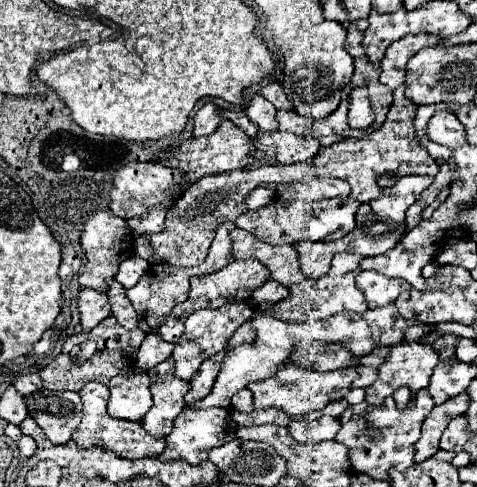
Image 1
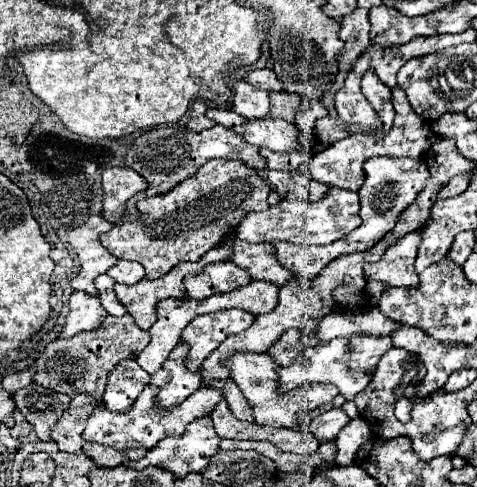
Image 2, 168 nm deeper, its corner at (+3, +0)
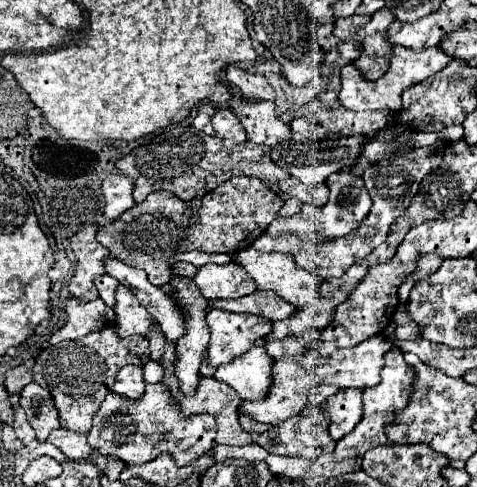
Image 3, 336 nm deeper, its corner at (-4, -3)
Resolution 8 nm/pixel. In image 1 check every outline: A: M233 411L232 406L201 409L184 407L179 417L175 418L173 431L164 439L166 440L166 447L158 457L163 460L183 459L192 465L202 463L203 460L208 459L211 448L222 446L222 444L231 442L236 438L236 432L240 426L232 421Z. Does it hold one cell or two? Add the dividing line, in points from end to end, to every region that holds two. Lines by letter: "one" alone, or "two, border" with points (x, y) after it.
A: one

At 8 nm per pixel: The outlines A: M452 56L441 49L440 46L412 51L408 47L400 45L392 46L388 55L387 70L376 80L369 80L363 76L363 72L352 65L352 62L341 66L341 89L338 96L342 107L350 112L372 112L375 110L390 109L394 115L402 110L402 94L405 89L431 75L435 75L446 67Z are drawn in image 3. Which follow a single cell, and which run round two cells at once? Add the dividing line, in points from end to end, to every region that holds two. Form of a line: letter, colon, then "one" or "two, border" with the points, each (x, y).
A: one

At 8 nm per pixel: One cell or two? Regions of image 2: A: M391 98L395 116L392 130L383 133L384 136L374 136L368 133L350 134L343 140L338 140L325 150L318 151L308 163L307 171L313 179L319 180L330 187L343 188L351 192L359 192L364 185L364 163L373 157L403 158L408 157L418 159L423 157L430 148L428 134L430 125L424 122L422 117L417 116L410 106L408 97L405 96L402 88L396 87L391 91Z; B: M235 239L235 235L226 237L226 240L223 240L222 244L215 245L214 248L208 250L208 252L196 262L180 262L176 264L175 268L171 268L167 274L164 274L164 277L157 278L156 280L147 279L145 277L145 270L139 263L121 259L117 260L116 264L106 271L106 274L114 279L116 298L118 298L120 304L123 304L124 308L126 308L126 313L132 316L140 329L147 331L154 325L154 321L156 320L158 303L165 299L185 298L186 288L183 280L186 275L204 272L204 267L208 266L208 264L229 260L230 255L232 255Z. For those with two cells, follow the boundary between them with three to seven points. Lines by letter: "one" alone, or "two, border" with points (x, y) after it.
A: one
B: two, border (144, 278), (138, 283), (115, 283)

